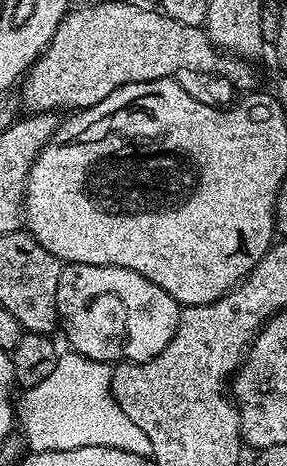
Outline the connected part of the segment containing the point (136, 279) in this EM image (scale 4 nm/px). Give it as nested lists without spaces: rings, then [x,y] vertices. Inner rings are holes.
[[[80,262],[66,263],[63,267],[62,274],[57,284],[57,306],[60,319],[61,330],[67,334],[67,338],[76,353],[84,355],[89,359],[95,359],[98,362],[106,362],[115,364],[120,361],[128,362],[144,362],[147,359],[152,359],[153,356],[163,351],[165,344],[172,339],[175,331],[175,323],[178,321],[179,311],[181,309],[178,302],[173,300],[171,296],[163,288],[158,288],[147,277],[141,276],[140,273],[133,272],[131,269],[121,268],[120,266],[111,265],[87,265]]]

